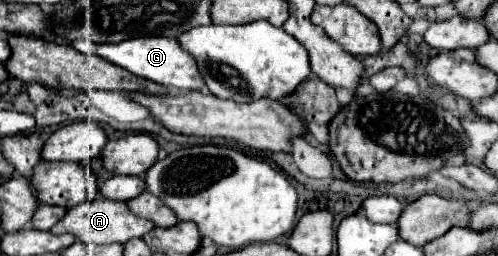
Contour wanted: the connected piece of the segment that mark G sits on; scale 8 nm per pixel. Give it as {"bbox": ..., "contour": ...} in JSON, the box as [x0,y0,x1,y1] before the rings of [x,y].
{"bbox":[98,36,206,90],"contour":[[[138,36],[130,40],[122,40],[118,44],[100,44],[98,46],[98,56],[126,68],[128,72],[152,80],[156,84],[162,84],[166,88],[178,88],[178,90],[202,90],[206,84],[200,76],[200,70],[196,68],[196,60],[180,48],[180,42],[176,38],[164,36]]]}

